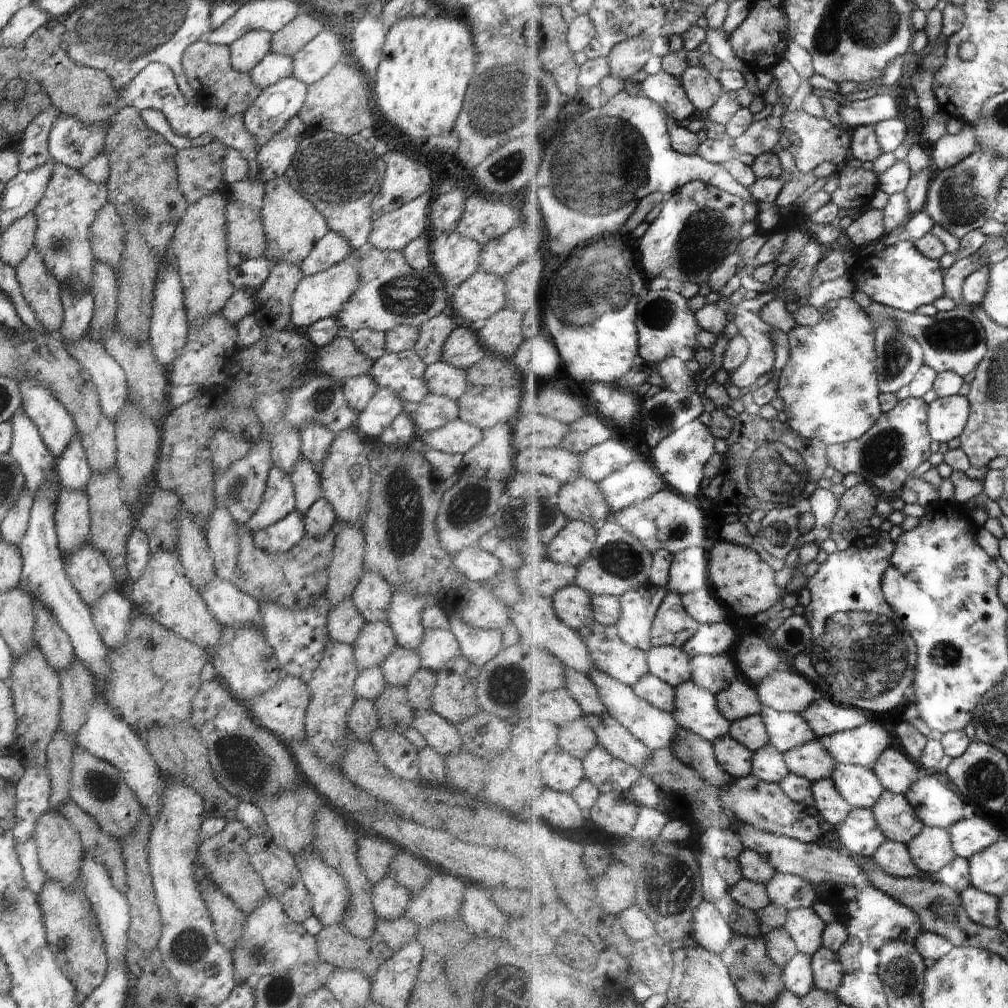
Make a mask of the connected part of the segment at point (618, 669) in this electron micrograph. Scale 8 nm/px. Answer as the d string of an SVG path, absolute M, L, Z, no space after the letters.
M600 623L594 624L594 628L584 628L581 635L596 669L611 674L616 680L631 687L650 674L649 653L628 644L617 625Z

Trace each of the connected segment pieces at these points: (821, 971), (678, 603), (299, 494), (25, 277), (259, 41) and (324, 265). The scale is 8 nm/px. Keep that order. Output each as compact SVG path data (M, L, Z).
M822 947L813 956L813 967L817 987L831 993L837 993L847 974L845 966L842 964L840 953Z
M670 592L658 611L653 626L653 646L672 645L685 647L701 630L701 622L692 618L680 594Z
M301 459L295 464L294 472L291 474L291 483L295 492L295 511L305 515L314 502L323 498L321 480L319 474L314 470L308 459Z
M33 246L28 251L26 258L14 270L19 282L19 294L32 309L39 324L51 335L57 335L63 323L63 304L59 295L62 288L54 275L50 274L50 271L46 268L42 255Z
M253 30L235 40L229 47L230 64L238 72L248 73L271 51L273 34Z
M329 230L299 267L304 276L315 275L341 263L351 252L350 243L337 232Z

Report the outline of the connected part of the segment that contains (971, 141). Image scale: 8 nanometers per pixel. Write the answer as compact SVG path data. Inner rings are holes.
M965 124L960 134L956 136L948 134L936 144L932 152L933 160L942 171L950 169L950 166L958 166L976 152L978 142L980 140L976 127Z

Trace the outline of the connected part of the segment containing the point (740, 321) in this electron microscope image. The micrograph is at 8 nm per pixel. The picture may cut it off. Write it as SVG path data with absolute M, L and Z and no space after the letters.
M759 294L756 300L745 300L740 304L735 320L740 332L750 341L751 351L748 362L734 372L734 384L740 388L754 386L764 374L770 374L776 364L775 327L766 324L760 310L766 306L768 294Z

